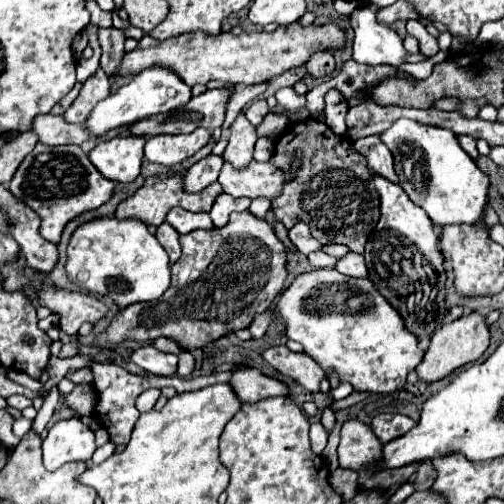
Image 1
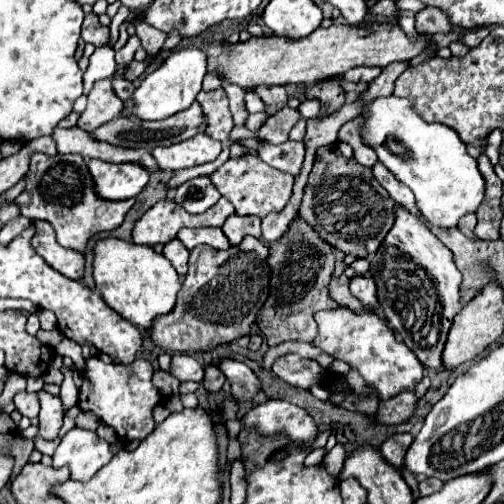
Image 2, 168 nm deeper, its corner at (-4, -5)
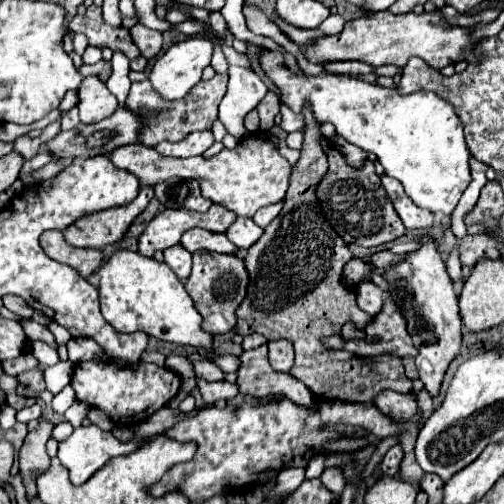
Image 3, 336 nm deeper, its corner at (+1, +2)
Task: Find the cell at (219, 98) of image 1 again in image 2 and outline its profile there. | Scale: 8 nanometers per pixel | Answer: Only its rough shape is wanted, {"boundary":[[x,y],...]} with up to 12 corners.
{"boundary":[[197,102],[165,120],[119,116],[91,136],[123,148],[179,144],[205,130]]}

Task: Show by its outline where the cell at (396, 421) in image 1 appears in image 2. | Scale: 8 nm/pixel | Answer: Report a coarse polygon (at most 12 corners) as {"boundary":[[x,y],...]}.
{"boundary":[[395,434],[381,446],[381,456],[397,470],[411,446],[411,434]]}

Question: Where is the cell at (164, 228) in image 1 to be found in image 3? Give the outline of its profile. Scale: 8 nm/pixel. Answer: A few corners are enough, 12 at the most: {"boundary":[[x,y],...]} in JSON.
{"boundary":[[182,245],[164,251],[164,261],[180,277],[188,279],[192,255]]}

